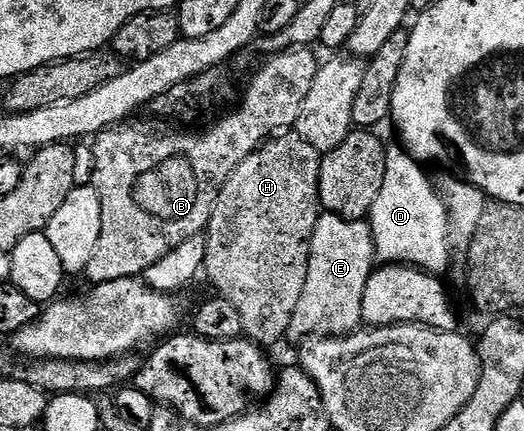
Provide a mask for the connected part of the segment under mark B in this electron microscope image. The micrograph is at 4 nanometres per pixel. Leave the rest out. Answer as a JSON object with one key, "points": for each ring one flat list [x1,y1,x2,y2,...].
{"points":[[296,47,268,56,264,60,267,62,252,75,243,93,243,102,204,133,170,133,159,125,146,125,136,120,113,125,94,138,95,174,91,176,91,185,100,195,101,233,85,270,85,277,91,280,92,286,119,279,119,259,123,261,126,277,146,274,153,263,165,259,165,255,185,243,185,239,206,230,217,195,229,175,233,175,233,171,237,171,253,151,260,149,263,142,290,130,297,123,301,103,305,103,305,95,309,95,309,87,313,87,313,79,321,64,320,58,315,58,311,52,310,48]]}

